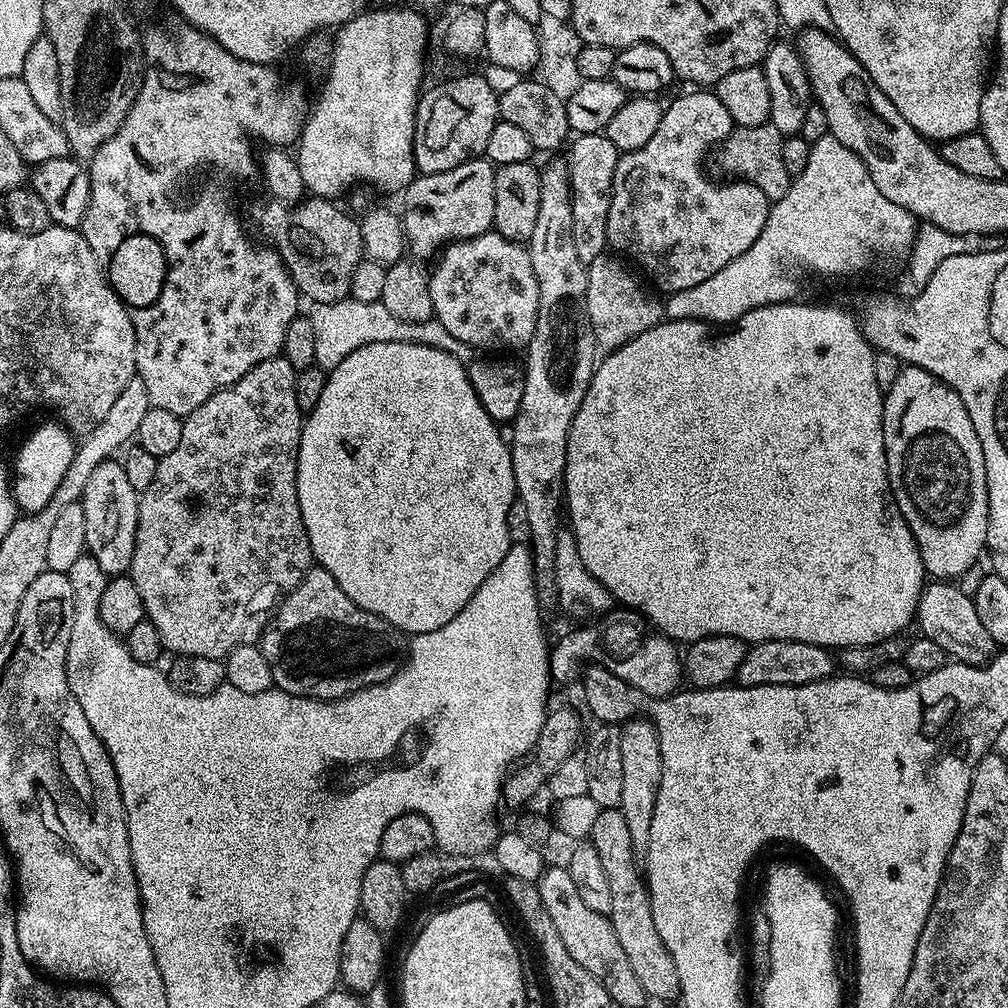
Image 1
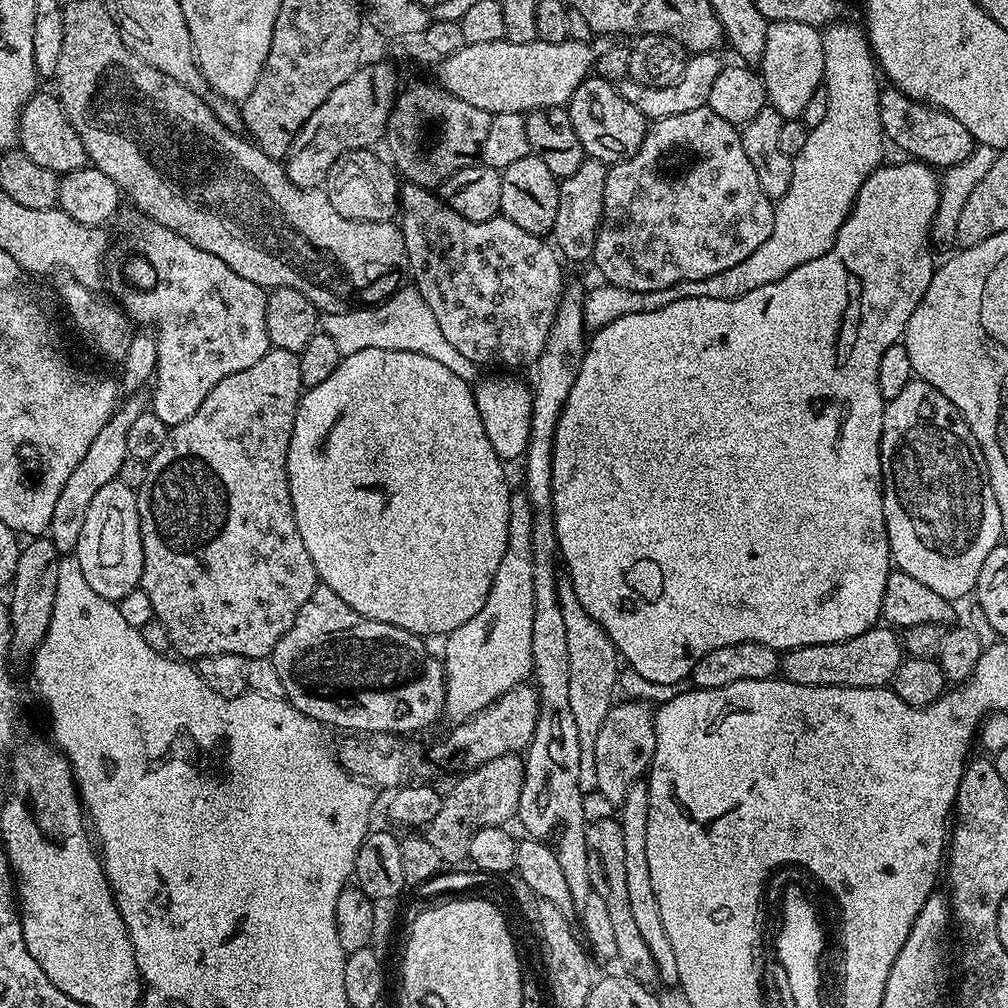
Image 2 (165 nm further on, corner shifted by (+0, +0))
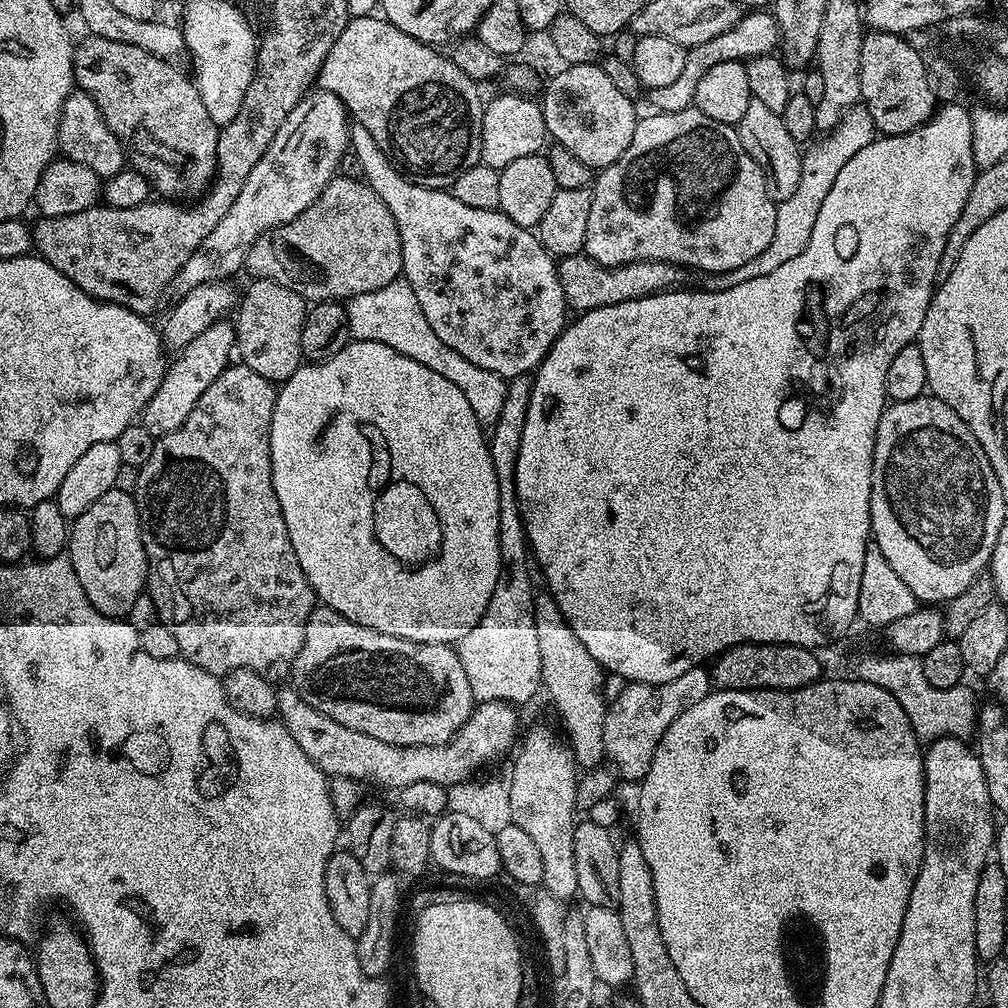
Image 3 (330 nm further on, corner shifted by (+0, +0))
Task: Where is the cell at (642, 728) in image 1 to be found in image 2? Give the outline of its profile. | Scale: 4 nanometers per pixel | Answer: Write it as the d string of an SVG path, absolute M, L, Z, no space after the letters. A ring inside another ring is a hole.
M643 779L635 780L630 790L626 790L624 803L618 808L618 819L622 826L622 842L626 849L626 895L630 897L630 910L634 923L638 926L638 931L650 950L650 958L654 958L659 983L676 986L680 983L678 958L674 958L674 950L670 947L670 937L667 936L666 929L662 927L658 898L654 898L654 885L650 882L650 865L646 863L646 822L649 814L648 785Z

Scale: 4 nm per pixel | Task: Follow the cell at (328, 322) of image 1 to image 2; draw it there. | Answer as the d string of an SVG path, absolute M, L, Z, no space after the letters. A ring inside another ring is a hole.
M404 286L386 300L371 306L353 306L342 312L326 312L319 317L319 327L338 346L341 357L358 354L358 350L402 350L410 354L426 354L434 362L454 370L458 378L472 382L477 379L478 365L465 358L442 335L438 321L426 306L426 298L414 286Z

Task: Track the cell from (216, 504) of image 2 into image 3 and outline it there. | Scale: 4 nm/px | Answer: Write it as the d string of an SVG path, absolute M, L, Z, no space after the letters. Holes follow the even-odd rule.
M253 279L238 300L235 309L234 327L236 330L236 347L238 360L244 364L233 363L224 368L214 382L210 382L206 394L198 398L198 406L190 410L190 418L178 426L170 434L159 437L155 441L150 458L142 465L138 474L138 486L135 490L136 509L140 515L140 533L144 543L144 553L148 559L148 579L146 592L154 598L154 606L158 606L160 623L165 624L178 641L180 656L194 666L206 670L218 677L225 677L234 670L254 670L254 674L262 674L262 678L273 682L284 682L289 679L294 658L298 658L298 650L302 650L302 638L306 638L306 622L313 608L317 607L316 591L310 586L302 566L298 562L298 554L294 554L294 546L290 542L290 534L286 530L286 518L282 518L282 506L278 502L278 494L274 494L274 478L270 462L270 422L274 418L277 385L268 380L283 382L289 380L299 370L302 363L302 326L308 317L309 305L304 297L294 290L282 286L273 280Z

